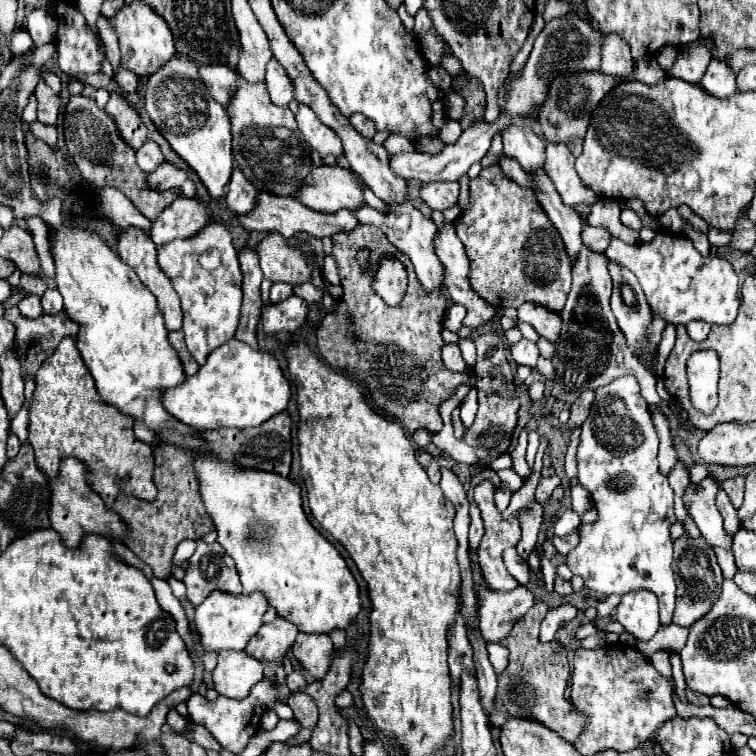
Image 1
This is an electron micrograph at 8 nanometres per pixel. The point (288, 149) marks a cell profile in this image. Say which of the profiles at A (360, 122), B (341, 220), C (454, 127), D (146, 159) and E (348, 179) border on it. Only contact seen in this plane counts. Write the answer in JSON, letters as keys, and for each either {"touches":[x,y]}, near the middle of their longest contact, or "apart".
{"A":"apart","B":{"touches":[276,194]},"C":"apart","D":"apart","E":{"touches":[304,181]}}

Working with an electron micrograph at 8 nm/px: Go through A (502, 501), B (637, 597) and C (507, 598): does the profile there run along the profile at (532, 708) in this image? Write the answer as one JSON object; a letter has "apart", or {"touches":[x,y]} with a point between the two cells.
{"A":"apart","B":"apart","C":{"touches":[510,630]}}

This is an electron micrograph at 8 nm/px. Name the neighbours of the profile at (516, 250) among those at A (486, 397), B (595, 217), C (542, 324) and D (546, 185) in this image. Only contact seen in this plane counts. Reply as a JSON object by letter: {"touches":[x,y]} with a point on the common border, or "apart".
{"A":"apart","B":"apart","C":{"touches":[539,304]},"D":{"touches":[553,224]}}

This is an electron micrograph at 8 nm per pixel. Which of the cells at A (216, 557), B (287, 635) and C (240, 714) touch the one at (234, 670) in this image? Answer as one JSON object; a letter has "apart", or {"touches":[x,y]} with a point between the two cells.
{"A":"apart","B":{"touches":[253,655]},"C":{"touches":[241,698]}}

